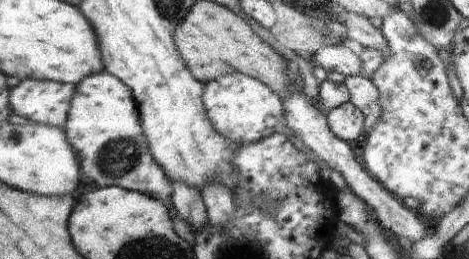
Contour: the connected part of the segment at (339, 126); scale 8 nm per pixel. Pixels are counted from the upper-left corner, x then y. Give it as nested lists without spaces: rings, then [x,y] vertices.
[[[350,101],[331,109],[326,118],[329,129],[343,141],[355,141],[363,133],[363,112]]]

